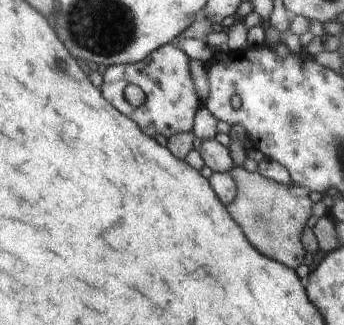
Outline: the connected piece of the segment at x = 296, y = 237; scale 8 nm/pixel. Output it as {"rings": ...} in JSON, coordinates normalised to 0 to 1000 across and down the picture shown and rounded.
{"rings":[[[686,508],[663,532],[677,538],[689,569],[686,606],[657,637],[669,668],[698,695],[738,766],[785,797],[860,828],[884,806],[890,782],[872,723],[907,665],[910,622],[895,603],[901,588],[849,557],[820,566]]]}

